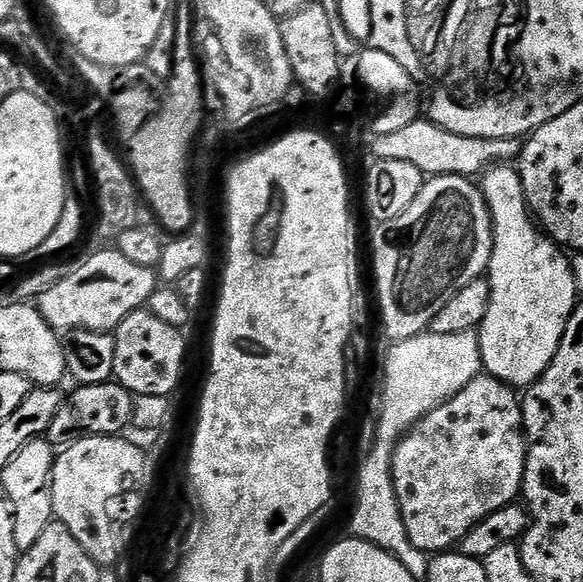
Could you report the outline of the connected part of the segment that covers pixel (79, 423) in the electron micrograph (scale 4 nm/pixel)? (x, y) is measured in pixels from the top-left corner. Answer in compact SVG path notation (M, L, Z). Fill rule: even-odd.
M109 380L93 386L76 386L73 391L73 394L64 394L62 404L50 423L46 437L53 447L71 446L78 440L94 436L120 436L125 433L124 429L128 430L133 425L134 395L119 382Z

